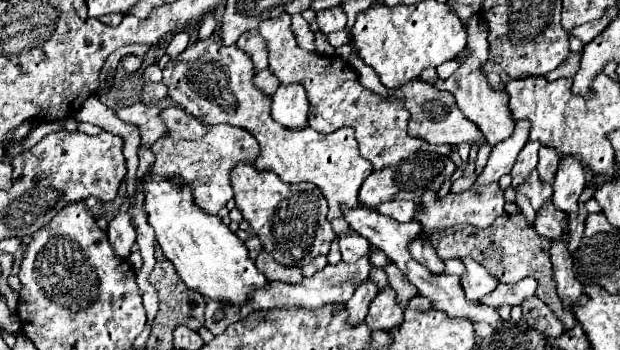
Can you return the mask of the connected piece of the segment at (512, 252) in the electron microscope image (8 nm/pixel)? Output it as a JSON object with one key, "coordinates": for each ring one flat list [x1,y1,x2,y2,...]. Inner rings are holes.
{"coordinates":[[522,213,502,215,490,227,480,229,480,231,472,229,472,227,464,227,454,233,442,235,440,243,436,247,438,257,444,261,446,259,464,259,464,257,476,259,500,283,514,285,524,277,534,277,538,281,536,297,542,299,552,309,552,313,564,323,566,329,570,329,576,325,576,317,572,311,568,311,568,307,564,307,560,303,560,297,556,295,556,281,554,281,554,271,552,271,548,249,550,249,550,239,540,239,540,235,536,235,536,229,526,221,526,217]]}

